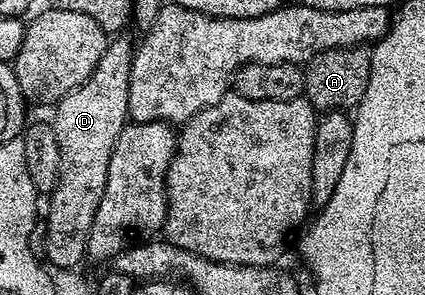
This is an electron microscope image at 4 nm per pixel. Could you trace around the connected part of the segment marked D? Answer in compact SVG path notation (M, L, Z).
M115 37L107 45L104 56L100 56L100 64L96 64L89 80L80 84L80 88L68 92L68 96L61 98L52 110L56 144L60 144L60 176L56 188L48 196L50 211L46 214L44 258L46 254L45 261L60 268L81 267L81 262L86 258L88 232L92 232L92 220L96 220L96 208L100 208L100 196L104 196L104 184L108 184L108 160L112 160L112 148L128 124L128 84L135 47L122 37Z

